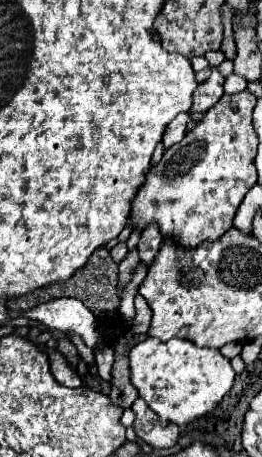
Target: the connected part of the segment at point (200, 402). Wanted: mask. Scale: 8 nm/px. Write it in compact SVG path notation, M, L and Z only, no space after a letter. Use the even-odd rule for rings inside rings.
M148 337L130 351L128 365L130 379L146 405L160 417L162 423L174 425L186 425L212 411L230 391L236 377L230 361L218 349L196 347L184 339L170 339L162 343Z

